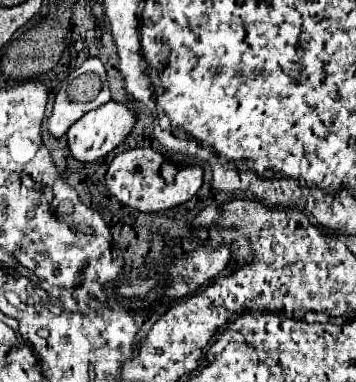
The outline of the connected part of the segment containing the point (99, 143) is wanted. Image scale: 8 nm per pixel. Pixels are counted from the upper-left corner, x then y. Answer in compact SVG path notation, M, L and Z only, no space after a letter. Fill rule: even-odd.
M109 101L89 113L85 113L69 131L67 131L67 141L69 141L69 151L73 153L75 159L79 161L85 161L85 163L91 163L91 161L97 161L101 157L105 157L109 151L113 151L135 127L135 121L137 121L137 115L133 109L121 105L121 103L115 103L115 101Z

